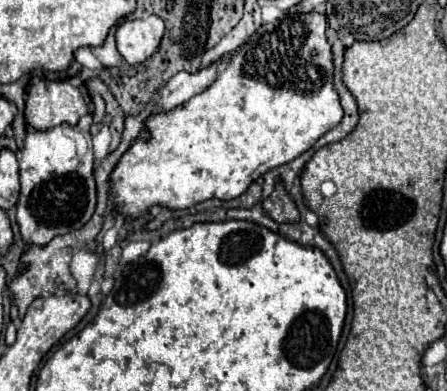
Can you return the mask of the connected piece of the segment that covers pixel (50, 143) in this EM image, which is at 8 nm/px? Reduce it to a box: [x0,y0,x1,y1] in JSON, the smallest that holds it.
[16,124,96,246]

